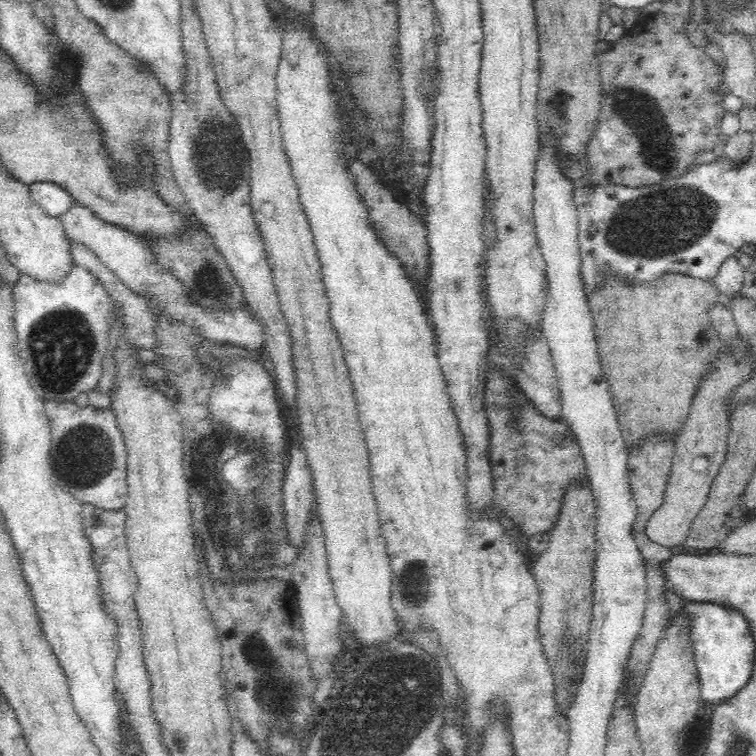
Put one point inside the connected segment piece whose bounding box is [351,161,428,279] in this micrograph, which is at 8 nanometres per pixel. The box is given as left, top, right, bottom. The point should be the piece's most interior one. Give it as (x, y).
(403, 232)

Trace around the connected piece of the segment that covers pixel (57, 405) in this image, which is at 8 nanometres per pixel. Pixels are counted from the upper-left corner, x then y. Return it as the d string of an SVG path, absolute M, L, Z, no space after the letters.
M73 399L43 400L52 431L50 449L53 472L62 489L85 505L115 510L126 505L130 496L127 479L129 450L125 434L112 406L78 406Z

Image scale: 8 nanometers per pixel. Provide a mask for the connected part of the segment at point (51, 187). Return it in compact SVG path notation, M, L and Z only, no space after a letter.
M33 182L29 187L34 200L52 218L61 220L61 216L77 203L68 189L56 183Z

